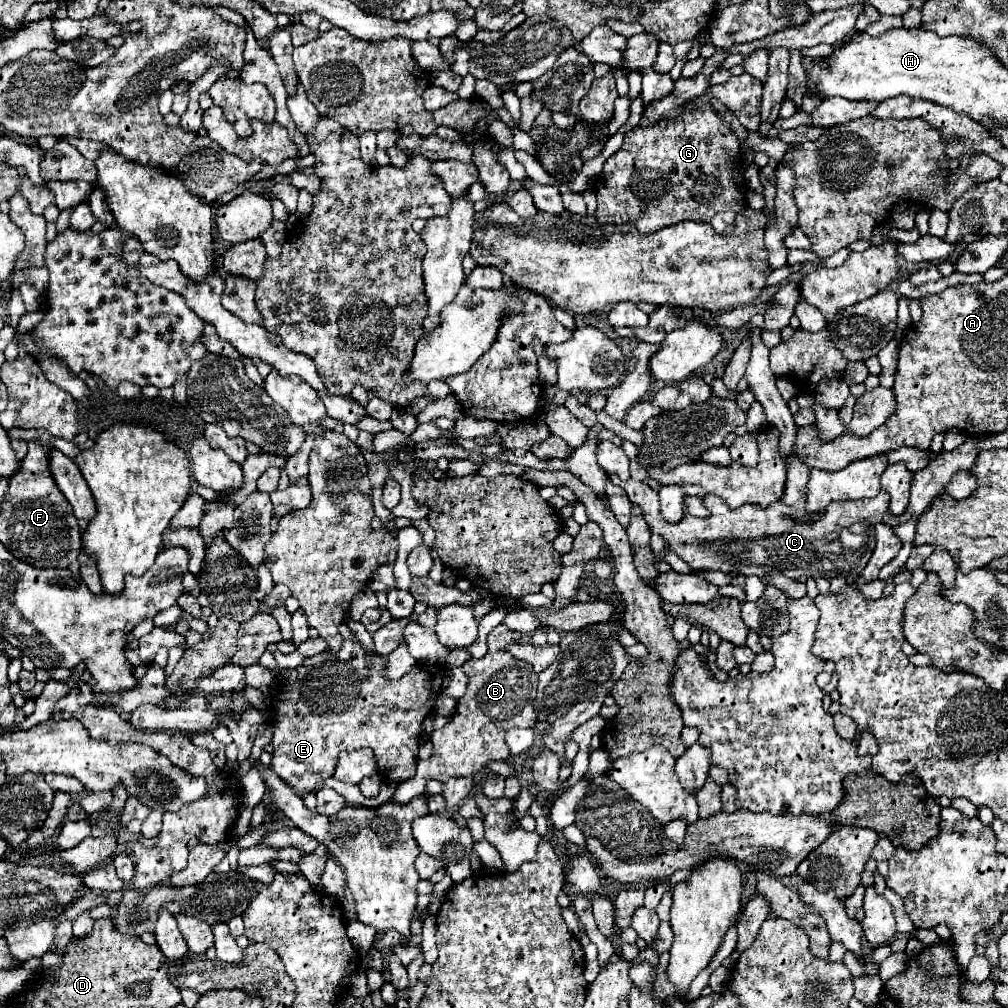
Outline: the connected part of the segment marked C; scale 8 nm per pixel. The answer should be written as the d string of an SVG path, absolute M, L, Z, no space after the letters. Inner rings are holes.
M629 479L625 483L621 483L621 487L625 489L629 501L633 505L641 505L643 509L643 515L647 517L647 523L651 527L653 533L659 533L671 551L675 551L683 561L687 561L695 571L723 571L723 573L737 573L737 575L757 575L757 577L763 577L763 575L787 575L789 579L799 579L799 577L813 577L813 579L819 579L819 577L825 577L825 579L833 579L833 577L857 577L861 575L863 567L867 565L865 561L869 559L871 555L871 549L875 547L875 541L873 541L873 531L867 531L871 529L875 523L879 523L883 519L883 513L887 511L887 505L889 505L889 495L885 491L881 491L877 497L873 499L859 499L859 501L847 501L847 503L835 503L835 505L827 505L823 515L819 517L819 521L811 521L811 515L807 515L805 509L793 509L785 503L773 503L771 507L767 509L761 509L757 505L743 505L739 509L729 509L725 501L719 501L719 511L715 507L715 495L705 495L703 497L703 503L705 507L711 511L711 517L707 519L699 519L699 517L691 517L691 515L685 515L683 521L679 521L677 525L669 525L661 513L659 513L659 497L657 497L657 491L653 491L647 483L643 481L637 481L637 479ZM839 529L849 529L853 533L863 533L869 537L867 543L865 543L865 557L863 561L857 559L857 555L849 549L845 551L841 541L839 541Z

